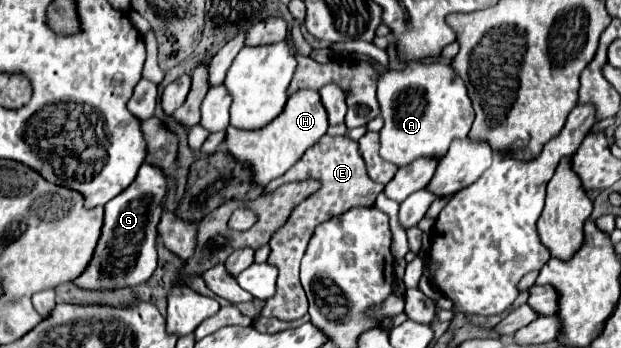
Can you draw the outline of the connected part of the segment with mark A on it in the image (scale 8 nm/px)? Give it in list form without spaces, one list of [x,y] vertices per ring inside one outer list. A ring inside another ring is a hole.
[[[412,64],[404,70],[388,70],[378,80],[378,102],[380,102],[380,118],[384,120],[384,128],[380,130],[380,156],[396,166],[408,166],[418,158],[440,158],[448,152],[448,146],[456,138],[466,138],[474,120],[472,102],[468,98],[464,82],[454,74],[450,66],[444,64]]]

